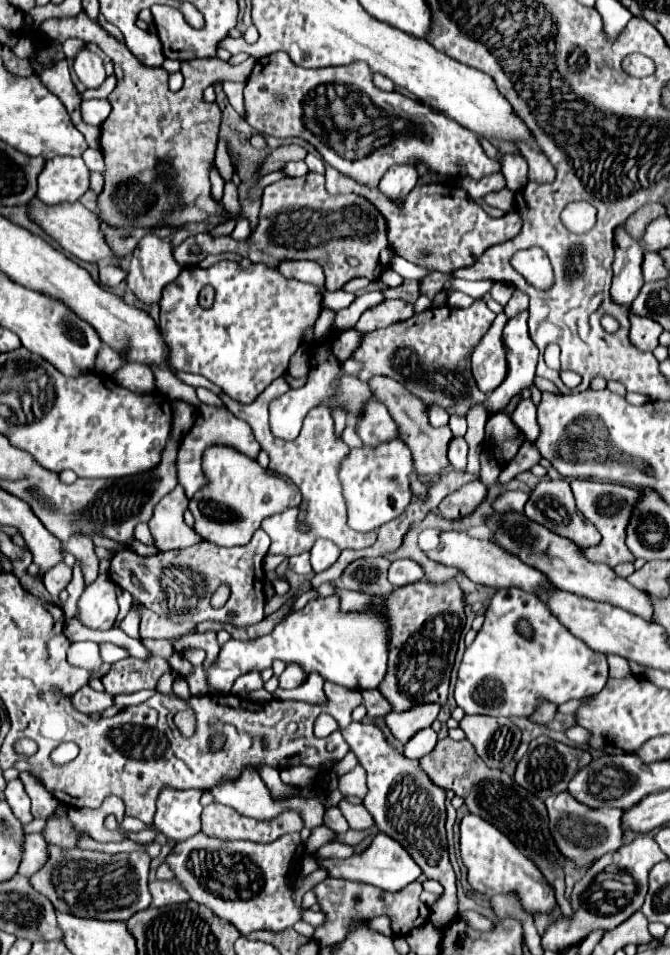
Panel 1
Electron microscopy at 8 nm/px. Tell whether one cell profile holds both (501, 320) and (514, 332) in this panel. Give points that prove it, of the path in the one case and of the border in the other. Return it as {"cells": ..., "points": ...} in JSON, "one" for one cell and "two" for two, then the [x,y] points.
{"cells":"two","points":[[488,395],[494,392],[507,379],[508,362],[502,333],[505,324],[510,319]]}

